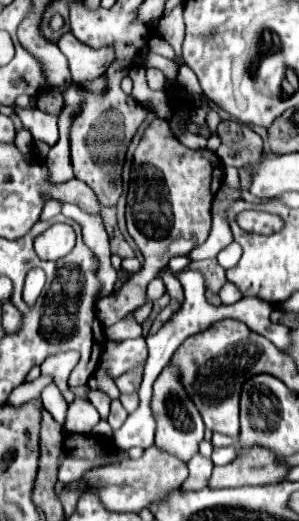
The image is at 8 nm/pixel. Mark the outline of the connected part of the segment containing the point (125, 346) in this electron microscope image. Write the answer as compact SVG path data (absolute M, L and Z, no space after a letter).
M143 337L128 339L116 345L107 345L102 354L100 366L112 376L120 376L124 372L130 372L134 366L146 360L148 356L148 346Z

